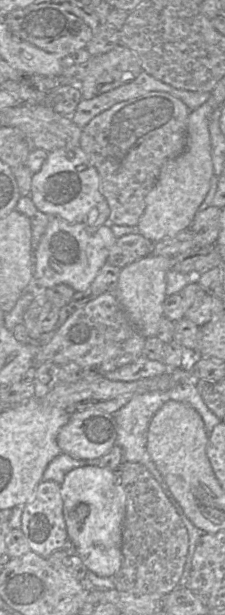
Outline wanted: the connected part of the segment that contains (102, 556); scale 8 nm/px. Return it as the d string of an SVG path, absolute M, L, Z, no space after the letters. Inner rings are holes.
M84 466L72 469L61 484L63 514L68 539L73 542L77 553L88 570L100 577L114 577L123 562L122 530L126 513L126 494L115 472L98 466Z

